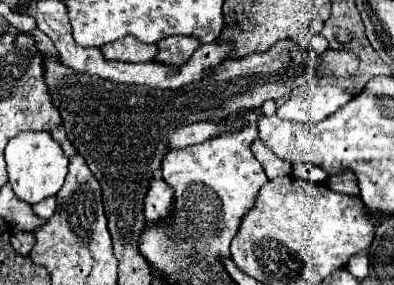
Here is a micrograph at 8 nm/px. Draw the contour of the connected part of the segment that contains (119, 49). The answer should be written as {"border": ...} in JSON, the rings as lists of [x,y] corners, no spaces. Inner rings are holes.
{"border":[[[125,35],[113,43],[103,45],[101,53],[109,61],[141,63],[141,61],[153,61],[153,57],[157,55],[157,45],[147,45],[135,39],[133,35]]]}

